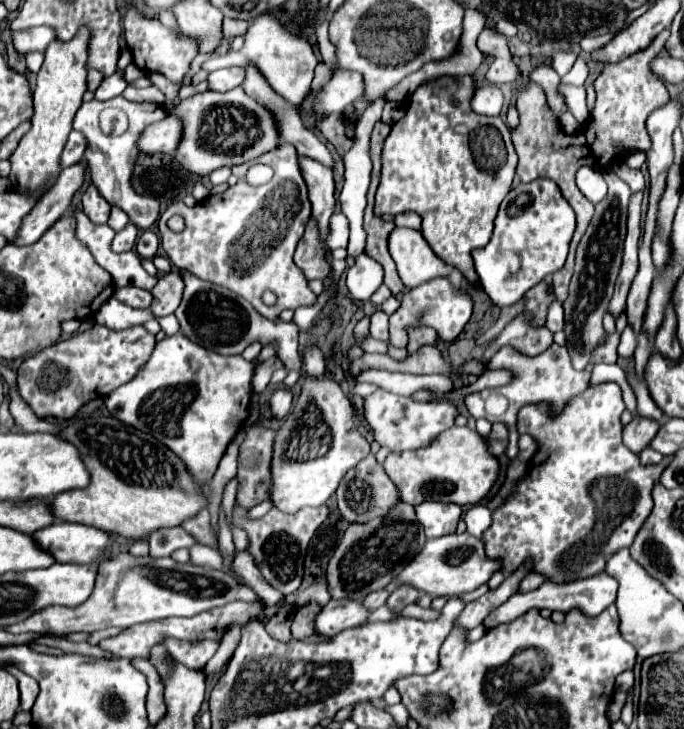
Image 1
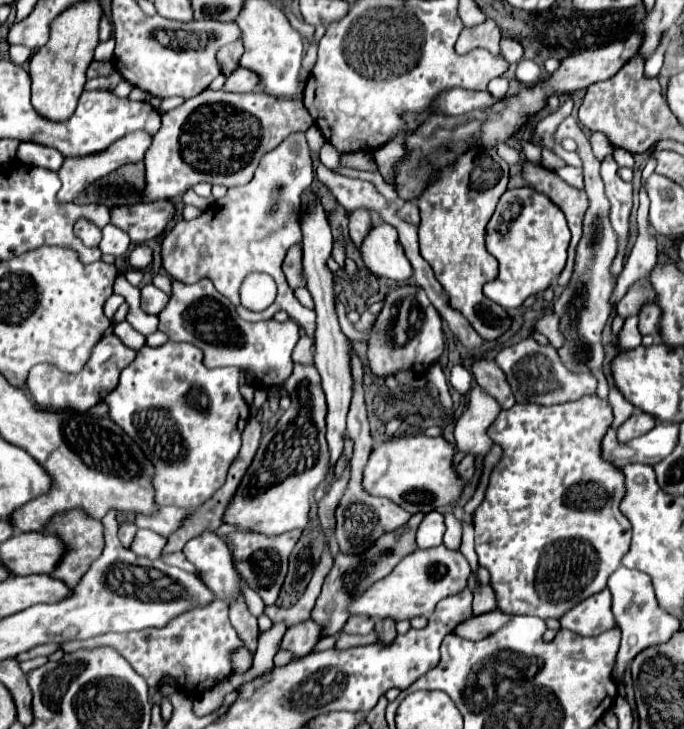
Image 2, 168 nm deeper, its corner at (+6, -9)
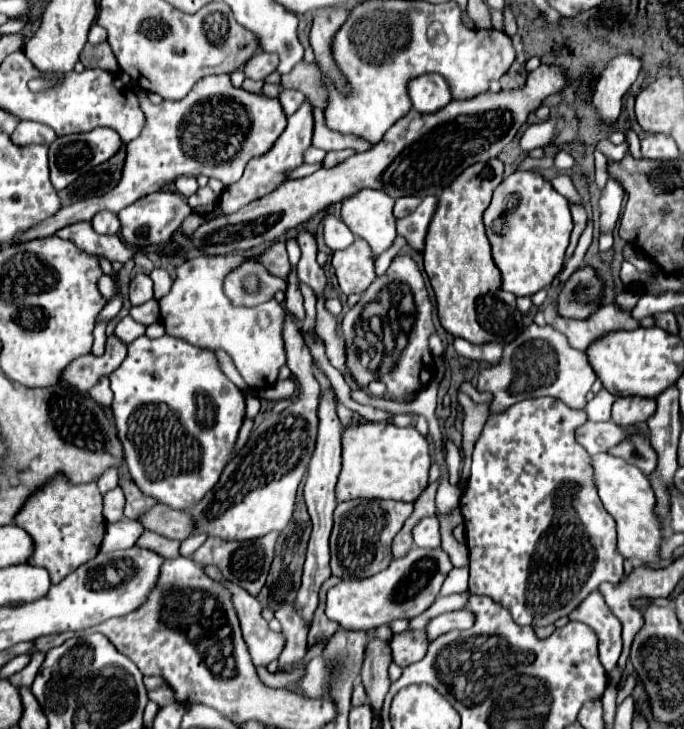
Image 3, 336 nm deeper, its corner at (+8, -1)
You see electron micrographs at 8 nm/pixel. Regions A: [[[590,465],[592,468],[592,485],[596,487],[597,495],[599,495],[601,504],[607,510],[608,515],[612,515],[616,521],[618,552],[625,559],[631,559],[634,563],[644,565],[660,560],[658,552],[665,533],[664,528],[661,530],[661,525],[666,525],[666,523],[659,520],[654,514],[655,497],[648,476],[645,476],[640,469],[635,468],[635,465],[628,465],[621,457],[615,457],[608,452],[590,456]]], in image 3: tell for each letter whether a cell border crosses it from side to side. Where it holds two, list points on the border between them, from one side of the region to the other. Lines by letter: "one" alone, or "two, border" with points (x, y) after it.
A: one

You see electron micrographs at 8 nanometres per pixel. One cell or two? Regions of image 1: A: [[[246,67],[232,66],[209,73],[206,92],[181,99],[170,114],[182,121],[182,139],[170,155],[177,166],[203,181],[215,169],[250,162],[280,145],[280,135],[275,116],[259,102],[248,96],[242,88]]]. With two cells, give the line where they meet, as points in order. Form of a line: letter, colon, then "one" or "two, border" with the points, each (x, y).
A: two, border (241, 87), (232, 87), (224, 91), (208, 89)

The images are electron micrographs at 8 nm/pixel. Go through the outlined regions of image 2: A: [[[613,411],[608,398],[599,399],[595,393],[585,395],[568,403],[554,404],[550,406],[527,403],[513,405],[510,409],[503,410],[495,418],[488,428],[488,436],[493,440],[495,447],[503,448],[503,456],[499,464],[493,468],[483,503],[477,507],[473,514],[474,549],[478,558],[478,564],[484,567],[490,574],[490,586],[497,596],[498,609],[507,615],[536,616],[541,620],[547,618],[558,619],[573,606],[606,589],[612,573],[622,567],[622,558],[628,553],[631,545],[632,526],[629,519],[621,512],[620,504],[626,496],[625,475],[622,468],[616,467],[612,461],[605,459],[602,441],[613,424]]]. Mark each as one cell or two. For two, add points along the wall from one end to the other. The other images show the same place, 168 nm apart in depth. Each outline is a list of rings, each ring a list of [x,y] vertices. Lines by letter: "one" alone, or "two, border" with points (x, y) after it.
A: one

